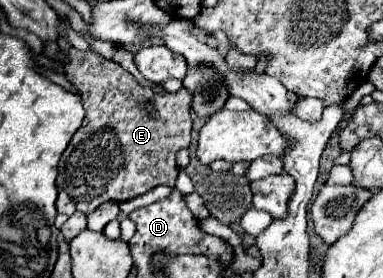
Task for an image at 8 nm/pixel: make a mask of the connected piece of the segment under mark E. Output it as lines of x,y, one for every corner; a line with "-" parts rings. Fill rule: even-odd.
63,37
57,41
61,53
65,55
65,61
59,61
63,65
67,81
81,93
83,107
87,111
83,127
73,135
69,147
65,149
61,161
59,161
59,177
57,177
57,213
73,215
75,211
81,211
85,215
93,213
99,205
105,201
127,201
133,197
139,197
147,193
149,189
157,185
175,185
175,179
179,175
179,169
175,165
175,155
179,149
189,147
191,143
191,95
187,89
181,89
177,93
155,93
149,87
143,87
135,81
131,73
127,73
121,65
103,59
95,51
79,51
71,47
-
149,101
153,113
145,109
145,103

